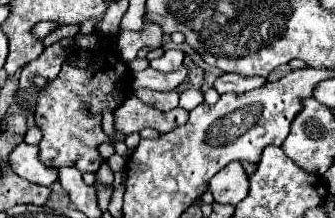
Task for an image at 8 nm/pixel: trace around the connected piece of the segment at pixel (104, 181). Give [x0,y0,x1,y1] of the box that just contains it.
[95,163,113,185]

